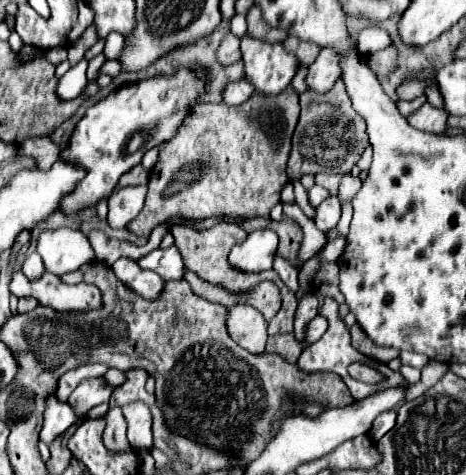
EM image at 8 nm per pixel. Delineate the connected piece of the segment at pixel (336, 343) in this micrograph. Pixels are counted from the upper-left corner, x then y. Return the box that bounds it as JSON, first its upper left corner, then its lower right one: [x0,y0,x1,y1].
[297,297,405,401]

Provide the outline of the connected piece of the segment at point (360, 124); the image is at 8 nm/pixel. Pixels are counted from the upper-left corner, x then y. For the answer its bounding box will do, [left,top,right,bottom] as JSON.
[287,79,367,181]

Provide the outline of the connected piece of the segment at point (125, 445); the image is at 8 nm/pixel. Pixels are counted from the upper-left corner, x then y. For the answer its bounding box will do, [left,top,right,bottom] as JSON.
[103,407,131,453]

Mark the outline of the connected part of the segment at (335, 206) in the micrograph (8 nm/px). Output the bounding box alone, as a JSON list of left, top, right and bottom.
[315,195,341,231]

